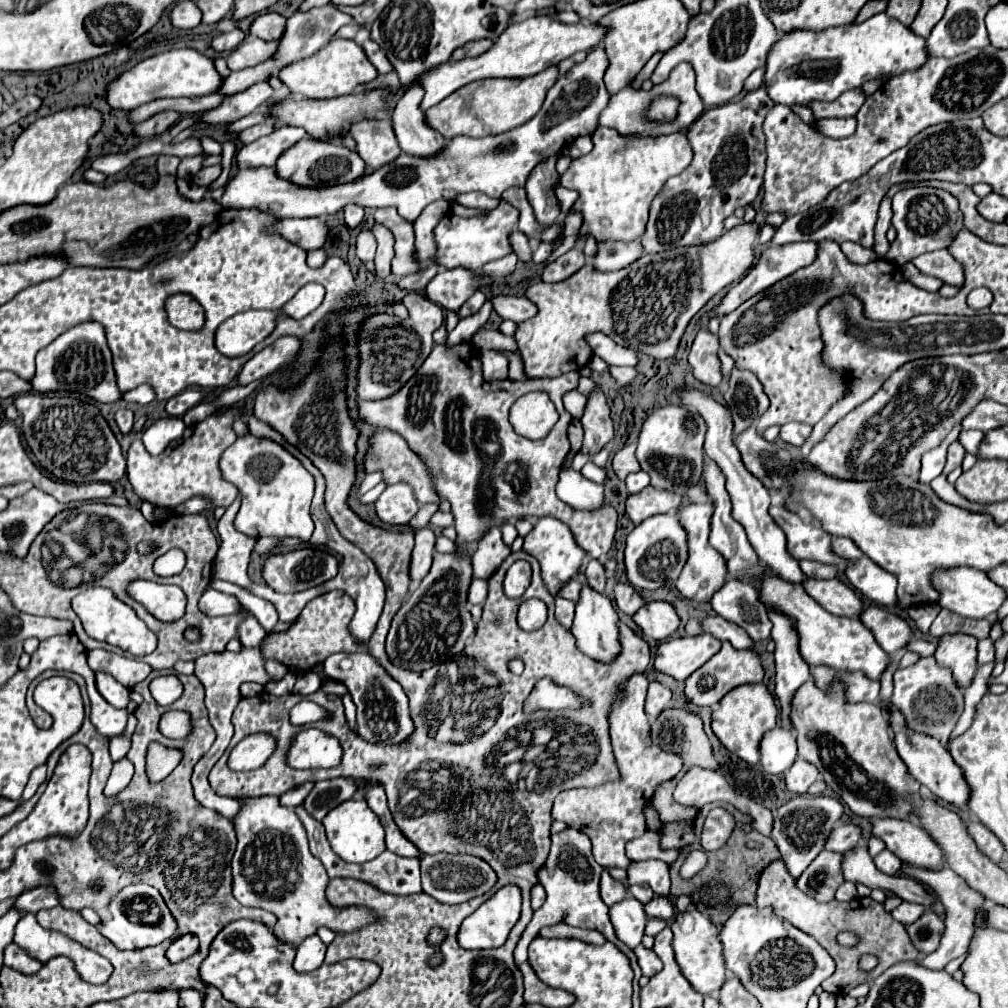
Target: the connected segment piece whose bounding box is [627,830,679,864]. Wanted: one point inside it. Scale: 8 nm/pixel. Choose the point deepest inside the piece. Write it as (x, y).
(648, 847)

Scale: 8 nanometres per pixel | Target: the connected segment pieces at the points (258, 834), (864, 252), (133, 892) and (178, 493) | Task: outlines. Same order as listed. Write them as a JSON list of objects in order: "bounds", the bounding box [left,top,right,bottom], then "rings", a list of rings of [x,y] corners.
[{"bounds":[233,798,379,946],"rings":[[[251,798],[249,802],[241,802],[241,814],[237,816],[235,824],[235,832],[237,832],[237,850],[233,856],[233,896],[243,904],[243,906],[255,906],[255,908],[263,908],[271,914],[277,916],[277,924],[273,934],[291,946],[299,946],[307,936],[313,936],[317,932],[317,928],[327,926],[333,932],[355,932],[361,930],[369,924],[375,924],[379,920],[377,914],[373,914],[373,910],[363,908],[363,906],[345,906],[341,908],[333,908],[329,906],[327,898],[325,898],[325,888],[329,882],[329,876],[325,874],[323,864],[309,852],[309,844],[307,844],[307,832],[305,826],[301,824],[299,816],[289,810],[289,808],[281,808],[279,806],[279,798]]]},{"bounds":[841,242,877,265],"rings":[[[843,242],[841,250],[845,252],[845,258],[849,262],[853,262],[853,264],[863,265],[877,259],[873,250],[863,248],[860,244],[855,244],[855,242]]]},{"bounds":[99,884,177,950],"rings":[[[133,884],[121,890],[117,898],[109,904],[109,912],[113,914],[113,918],[105,920],[99,932],[107,936],[119,950],[141,950],[157,946],[177,936],[177,922],[169,912],[163,896],[159,894],[157,888],[151,888],[147,884]]]},{"bounds":[127,408,241,508],"rings":[[[235,408],[223,410],[223,414],[213,414],[207,420],[199,422],[197,426],[187,428],[181,442],[175,444],[175,448],[169,446],[163,454],[155,458],[145,450],[143,442],[137,438],[127,454],[127,474],[129,474],[129,482],[135,488],[135,494],[143,500],[149,500],[151,504],[169,506],[169,508],[175,508],[193,496],[203,496],[211,500],[213,506],[227,508],[229,502],[233,502],[239,492],[233,484],[221,478],[219,458],[237,438],[231,424],[239,416],[241,410]]]}]

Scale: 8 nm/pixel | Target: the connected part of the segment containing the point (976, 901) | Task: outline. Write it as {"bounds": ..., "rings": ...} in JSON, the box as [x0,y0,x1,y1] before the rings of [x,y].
{"bounds":[921,865,987,970],"rings":[[[945,865],[943,866],[941,870],[933,872],[933,880],[931,880],[929,888],[941,898],[941,902],[947,908],[945,932],[943,932],[939,948],[933,954],[929,954],[929,956],[925,956],[921,960],[921,964],[925,968],[935,968],[935,970],[943,970],[947,962],[951,962],[953,958],[957,958],[957,956],[967,952],[967,948],[971,944],[971,938],[973,938],[973,932],[975,932],[975,916],[983,910],[983,906],[987,902],[985,896],[981,896],[977,890],[969,888],[967,882],[959,874],[955,874],[950,868],[945,868]]]}

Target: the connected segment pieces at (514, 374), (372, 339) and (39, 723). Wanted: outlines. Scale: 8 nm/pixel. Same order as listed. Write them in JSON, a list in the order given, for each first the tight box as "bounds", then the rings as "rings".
[{"bounds":[505,352,525,380],"rings":[[[505,352],[505,356],[511,360],[511,364],[509,364],[509,378],[511,380],[525,380],[523,370],[521,370],[521,358],[519,358],[519,354],[507,354]]]},{"bounds":[357,294,443,400],"rings":[[[405,294],[403,304],[409,310],[407,320],[389,314],[375,314],[361,328],[361,366],[357,392],[363,400],[381,400],[399,392],[433,350],[431,334],[443,324],[443,310],[421,294]]]},{"bounds":[27,682,53,729],"rings":[[[37,682],[30,684],[27,690],[27,706],[29,706],[30,715],[36,726],[38,728],[45,729],[45,726],[51,726],[53,720],[46,711],[35,704],[33,699],[35,684],[37,684]]]}]

